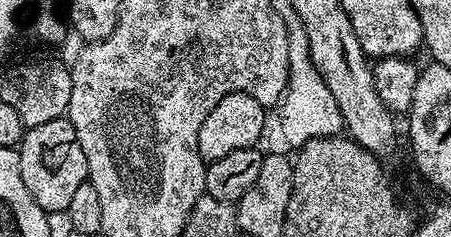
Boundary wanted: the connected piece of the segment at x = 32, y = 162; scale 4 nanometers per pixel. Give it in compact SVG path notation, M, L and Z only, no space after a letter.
M61 118L29 128L20 139L18 151L22 182L26 182L26 190L30 190L34 202L46 213L67 213L78 186L88 178L86 154L82 154L82 142L78 142L74 126L67 118Z

